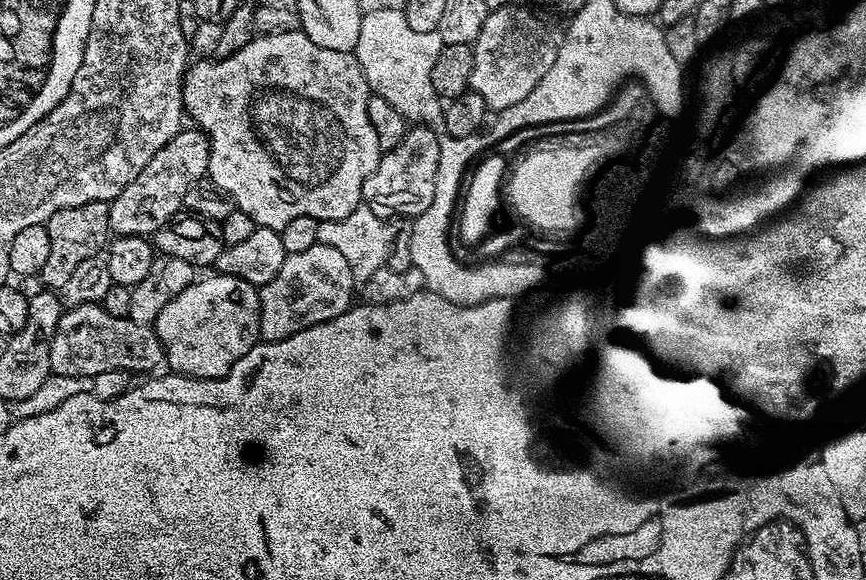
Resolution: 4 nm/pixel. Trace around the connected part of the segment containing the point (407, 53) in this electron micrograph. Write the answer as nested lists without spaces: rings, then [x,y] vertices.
[[[399,7],[384,8],[377,16],[365,14],[362,18],[355,54],[369,89],[390,102],[398,114],[416,122],[421,119],[419,116],[434,111],[438,104],[437,94],[431,85],[431,68],[444,46],[439,31],[413,30]]]

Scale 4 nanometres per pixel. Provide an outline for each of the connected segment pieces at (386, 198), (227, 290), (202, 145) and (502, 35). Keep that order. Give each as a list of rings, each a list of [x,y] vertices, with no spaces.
[[[422,124],[409,127],[398,146],[387,149],[381,155],[374,174],[370,174],[363,183],[361,201],[365,207],[381,213],[388,210],[394,210],[398,214],[406,211],[410,216],[423,213],[434,198],[440,141],[439,135],[422,127]]]
[[[211,274],[198,278],[182,294],[174,296],[162,314],[158,314],[154,325],[156,337],[164,351],[164,360],[173,373],[190,376],[194,380],[219,380],[231,370],[260,340],[260,293],[257,285],[242,278]]]
[[[195,126],[185,127],[122,190],[122,194],[115,196],[109,203],[109,229],[119,236],[149,237],[161,228],[168,220],[177,215],[183,204],[189,199],[192,187],[208,175],[208,138]]]
[[[505,4],[502,7],[491,9],[479,30],[478,38],[472,45],[473,64],[469,87],[482,96],[489,109],[499,112],[508,109],[510,105],[517,104],[532,93],[546,70],[554,64],[561,42],[564,40],[565,29],[560,25],[544,20],[536,13],[524,6],[511,6]]]

